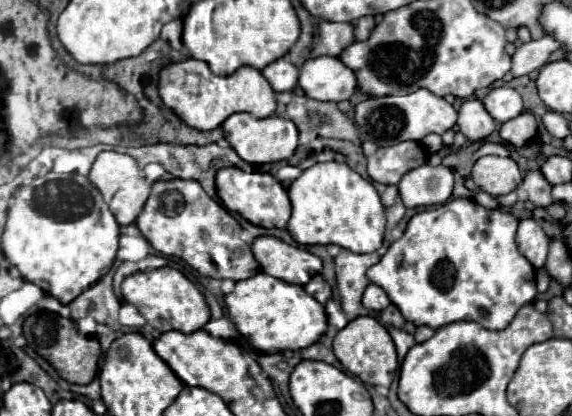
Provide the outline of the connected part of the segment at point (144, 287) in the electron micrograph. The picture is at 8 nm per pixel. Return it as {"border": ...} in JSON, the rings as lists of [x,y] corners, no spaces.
{"border":[[[171,267],[139,271],[127,277],[121,285],[121,293],[123,299],[135,305],[145,321],[161,333],[171,329],[177,329],[181,333],[193,333],[197,329],[203,329],[203,325],[209,321],[209,307],[203,293],[183,273]]]}

